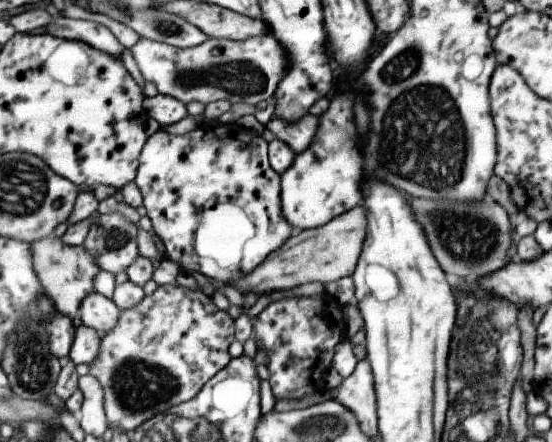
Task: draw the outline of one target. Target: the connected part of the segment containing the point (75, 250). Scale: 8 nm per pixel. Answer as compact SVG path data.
M50 234L30 243L30 261L38 277L38 283L42 285L45 295L52 301L55 310L72 320L74 314L78 313L80 301L94 291L92 279L101 270L96 267L94 259L86 253L85 247L64 245L59 237Z

